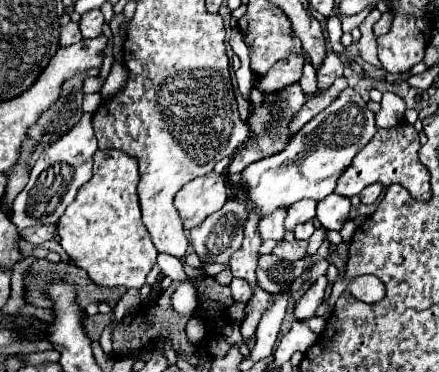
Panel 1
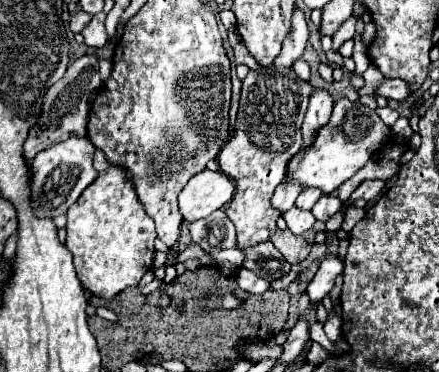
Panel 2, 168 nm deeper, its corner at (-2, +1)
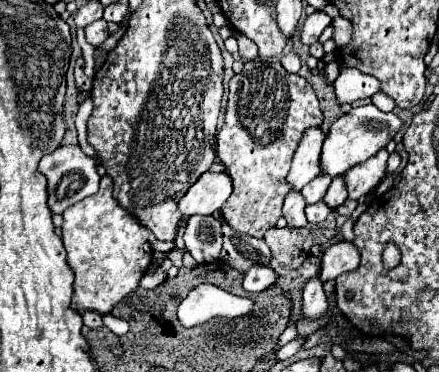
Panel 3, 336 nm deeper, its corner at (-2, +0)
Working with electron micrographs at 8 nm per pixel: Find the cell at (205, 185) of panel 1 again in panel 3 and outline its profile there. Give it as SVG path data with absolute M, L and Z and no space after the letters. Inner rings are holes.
M205 172L179 200L179 210L187 218L193 214L217 214L229 196L231 196L229 174Z

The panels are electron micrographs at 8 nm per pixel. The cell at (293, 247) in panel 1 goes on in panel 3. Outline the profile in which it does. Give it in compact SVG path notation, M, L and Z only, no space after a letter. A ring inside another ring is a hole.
M331 212L327 220L321 224L305 224L303 228L271 228L265 232L265 242L271 248L271 266L277 272L277 276L287 274L287 270L297 270L305 254L309 254L309 248L313 244L329 244L329 240L335 236L335 218L337 214Z

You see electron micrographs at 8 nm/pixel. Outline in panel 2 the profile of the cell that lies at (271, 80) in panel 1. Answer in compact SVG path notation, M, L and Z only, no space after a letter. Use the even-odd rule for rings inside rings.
M295 7L293 17L291 17L291 33L283 41L283 49L279 57L275 59L275 67L291 67L293 61L303 55L307 39L309 39L309 31L307 31L305 15L301 9Z

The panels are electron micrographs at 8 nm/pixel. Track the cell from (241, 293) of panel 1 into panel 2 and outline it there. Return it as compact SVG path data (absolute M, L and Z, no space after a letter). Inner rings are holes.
M243 267L237 271L237 285L247 293L257 293L257 295L265 293L271 287L269 281L265 281L263 277L259 277L253 271L243 269Z

